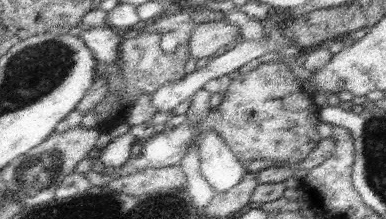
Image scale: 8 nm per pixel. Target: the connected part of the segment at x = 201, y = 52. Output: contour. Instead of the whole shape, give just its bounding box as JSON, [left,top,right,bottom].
[188,18,239,62]

